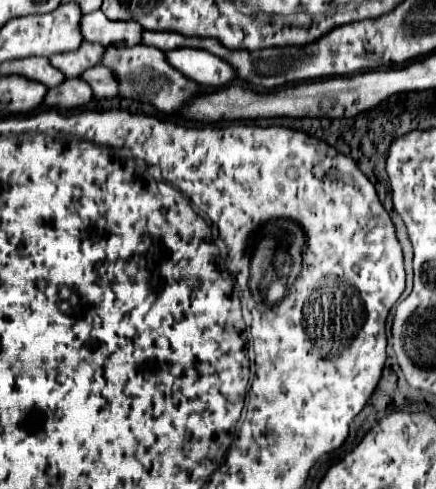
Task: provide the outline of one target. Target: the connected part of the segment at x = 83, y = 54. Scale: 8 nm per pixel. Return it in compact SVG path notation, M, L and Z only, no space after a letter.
M84 42L78 50L64 52L64 54L54 54L50 60L52 60L52 66L62 70L66 78L78 78L88 68L98 66L102 56L104 56L104 46Z

